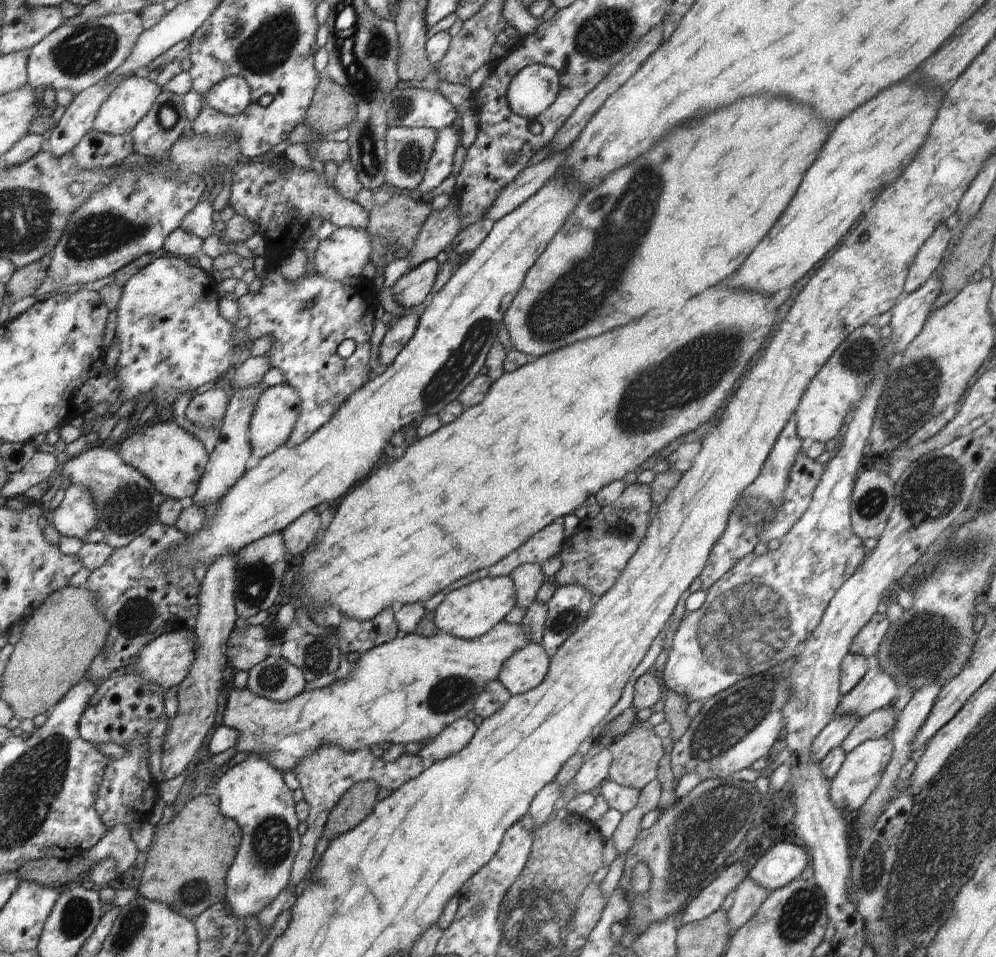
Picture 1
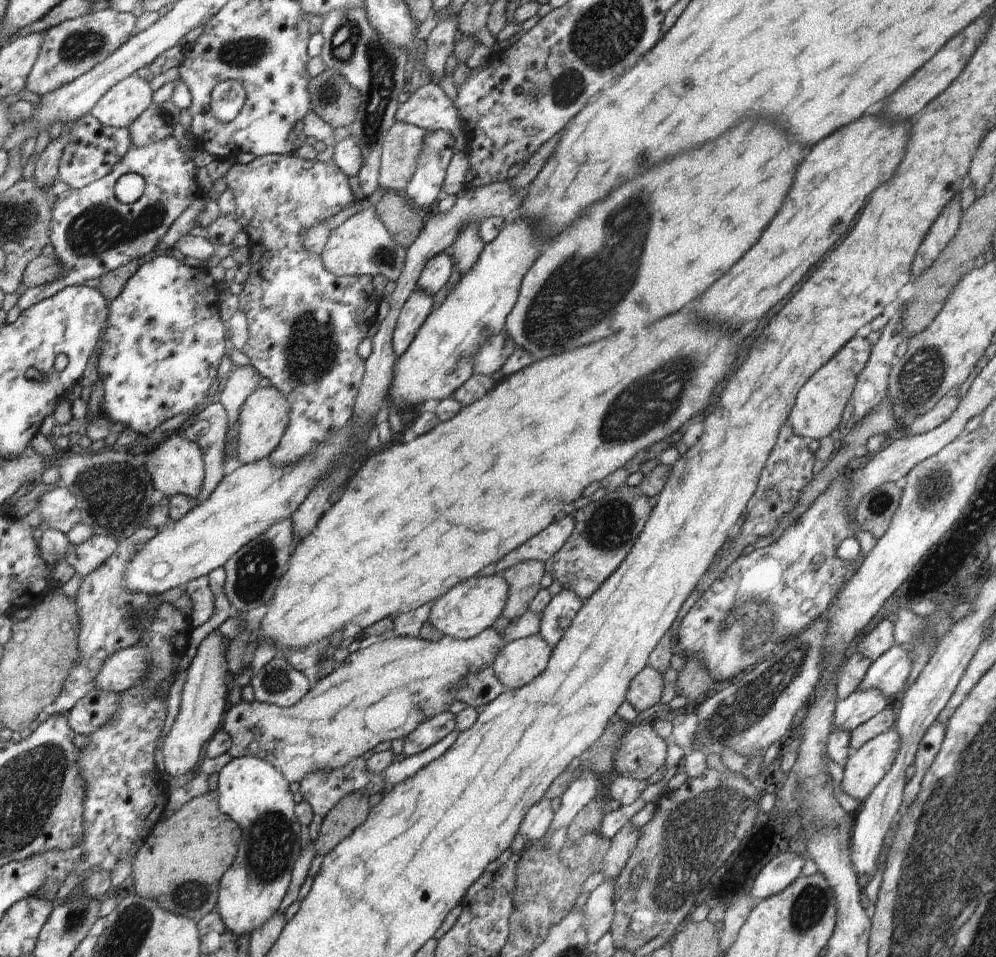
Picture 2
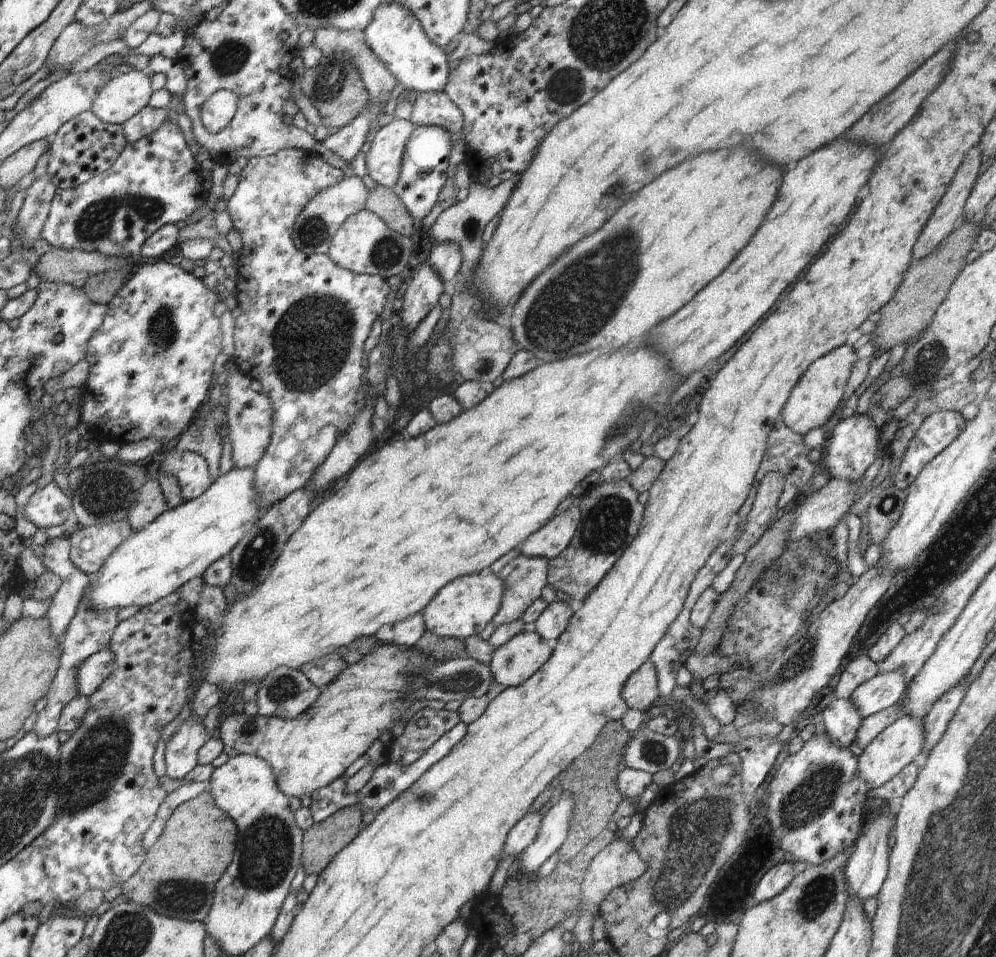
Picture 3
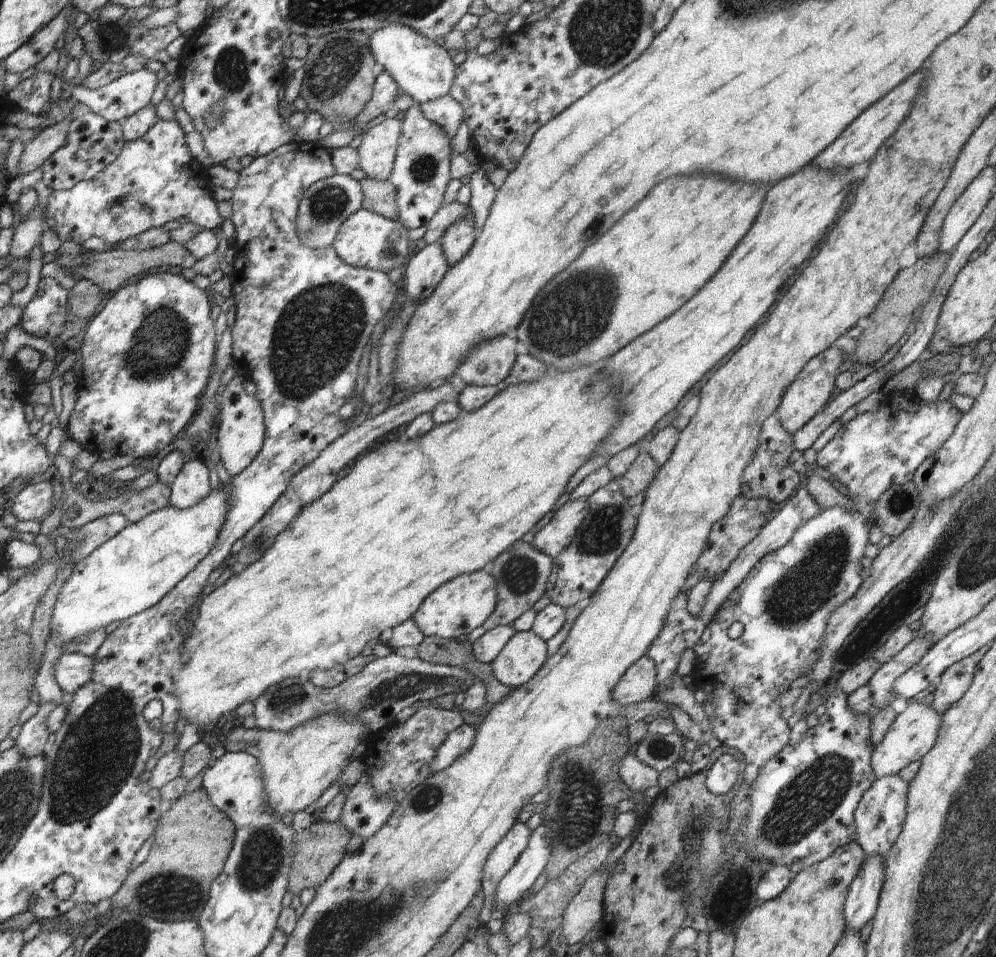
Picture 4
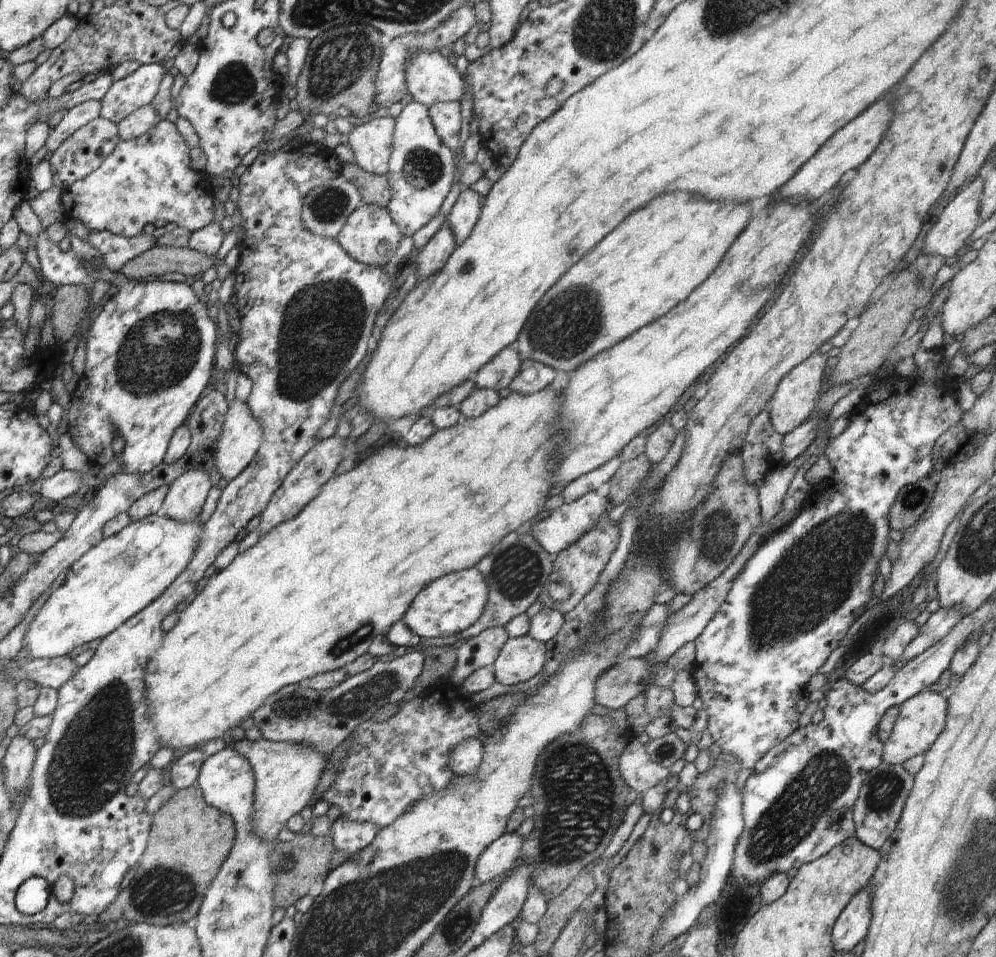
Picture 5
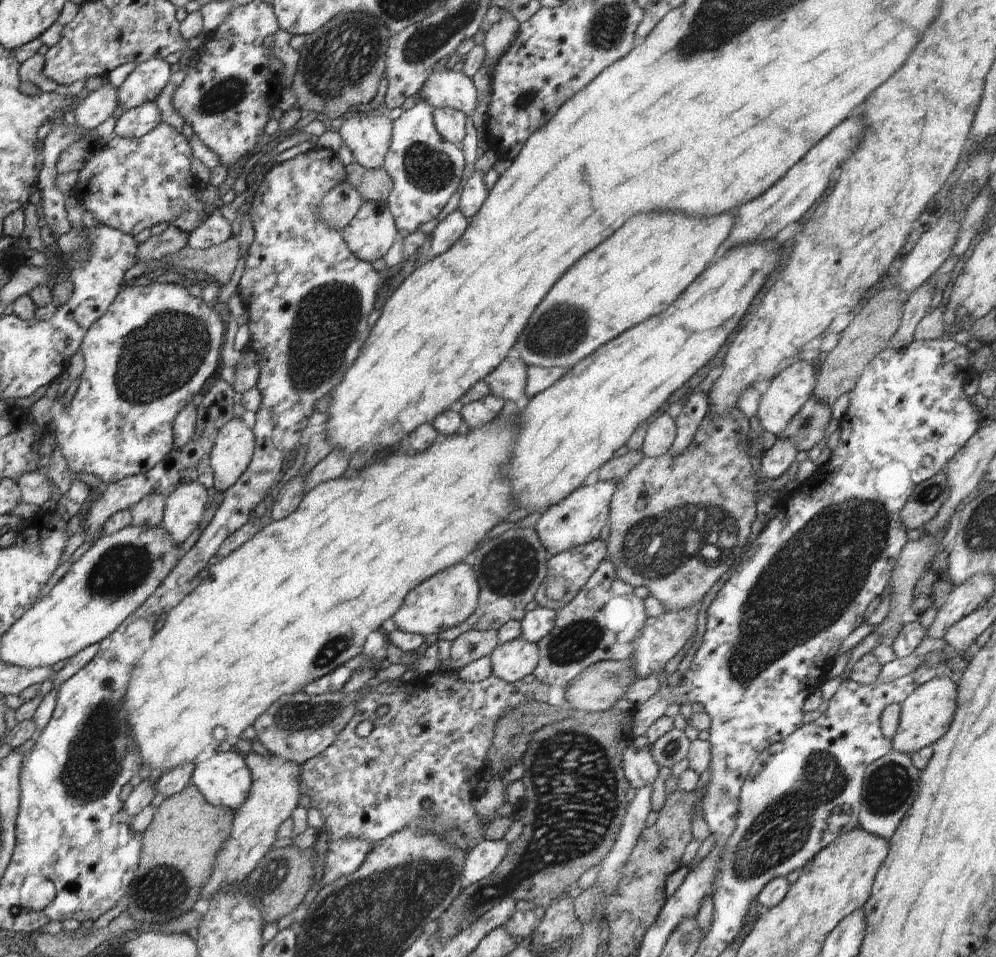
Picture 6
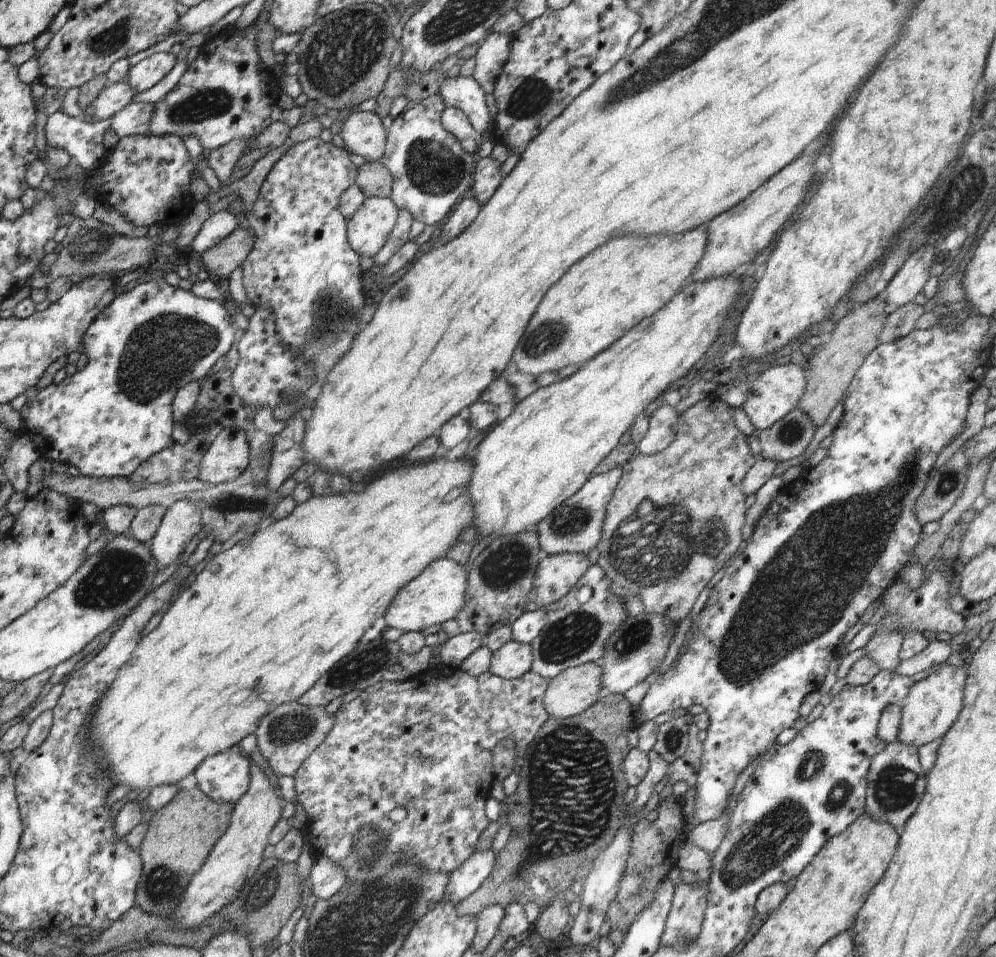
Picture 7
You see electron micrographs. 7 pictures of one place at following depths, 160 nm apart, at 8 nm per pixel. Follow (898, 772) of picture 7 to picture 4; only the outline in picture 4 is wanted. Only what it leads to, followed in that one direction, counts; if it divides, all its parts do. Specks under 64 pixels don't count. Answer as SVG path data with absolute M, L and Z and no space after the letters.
M898 775L877 778L860 799L854 813L855 841L866 854L884 856L896 842L906 816L908 783Z

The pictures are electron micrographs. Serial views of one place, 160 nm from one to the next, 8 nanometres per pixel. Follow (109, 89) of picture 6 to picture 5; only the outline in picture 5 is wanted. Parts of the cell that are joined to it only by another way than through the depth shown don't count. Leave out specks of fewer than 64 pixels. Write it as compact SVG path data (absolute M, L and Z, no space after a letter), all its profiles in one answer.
M86 101L68 109L57 125L50 128L46 148L54 152L73 132L100 117L100 101Z

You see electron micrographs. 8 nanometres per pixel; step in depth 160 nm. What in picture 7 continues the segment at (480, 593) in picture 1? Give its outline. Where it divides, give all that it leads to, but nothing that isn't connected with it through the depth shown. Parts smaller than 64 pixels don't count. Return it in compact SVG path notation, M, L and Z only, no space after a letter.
M446 557L435 560L394 597L383 617L390 628L400 628L404 632L420 633L432 624L440 626L446 621L454 620L464 608L467 586L464 564Z

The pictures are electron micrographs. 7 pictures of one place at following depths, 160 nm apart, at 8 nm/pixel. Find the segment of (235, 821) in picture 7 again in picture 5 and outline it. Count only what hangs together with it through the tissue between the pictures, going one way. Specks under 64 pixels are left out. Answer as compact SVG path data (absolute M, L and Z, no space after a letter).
M264 738L236 741L234 749L243 754L253 768L255 776L254 814L255 833L264 840L277 840L278 833L291 816L309 806L312 795L326 781L327 765L331 763L314 747L300 743L272 742Z

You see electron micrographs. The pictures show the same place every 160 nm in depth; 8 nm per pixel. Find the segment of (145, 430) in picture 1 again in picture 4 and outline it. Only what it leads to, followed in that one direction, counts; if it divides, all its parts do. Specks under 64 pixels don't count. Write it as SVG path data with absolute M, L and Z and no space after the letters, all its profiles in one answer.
M202 458L186 459L170 486L170 507L187 509L204 500L210 487L209 470Z

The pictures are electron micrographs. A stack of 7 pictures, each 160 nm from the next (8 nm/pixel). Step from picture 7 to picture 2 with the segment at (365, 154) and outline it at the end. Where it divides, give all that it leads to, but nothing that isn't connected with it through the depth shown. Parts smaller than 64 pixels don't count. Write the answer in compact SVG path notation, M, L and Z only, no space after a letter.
M395 122L384 138L379 169L379 184L386 192L401 192L414 177L427 131L416 126Z

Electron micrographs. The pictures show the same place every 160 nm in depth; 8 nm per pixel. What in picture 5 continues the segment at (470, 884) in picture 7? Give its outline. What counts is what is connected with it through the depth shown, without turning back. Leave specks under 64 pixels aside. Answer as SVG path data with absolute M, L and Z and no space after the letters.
M514 831L497 838L479 856L475 866L477 883L489 883L492 879L510 871L519 860L523 838Z

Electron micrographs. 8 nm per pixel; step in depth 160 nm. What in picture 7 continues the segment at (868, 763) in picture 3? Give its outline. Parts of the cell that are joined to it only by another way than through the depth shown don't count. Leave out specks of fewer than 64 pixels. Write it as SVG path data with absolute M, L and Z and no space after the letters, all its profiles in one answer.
M957 659L949 661L946 666L912 685L905 703L901 706L898 742L918 748L941 739L952 728L963 707L966 682L964 667Z

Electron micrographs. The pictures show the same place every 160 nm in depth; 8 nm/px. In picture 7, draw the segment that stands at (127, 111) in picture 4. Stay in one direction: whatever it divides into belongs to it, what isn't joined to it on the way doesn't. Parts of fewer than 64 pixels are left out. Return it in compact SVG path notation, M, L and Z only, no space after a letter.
M148 53L136 58L126 77L126 82L136 93L156 86L176 66L176 56L169 53Z

